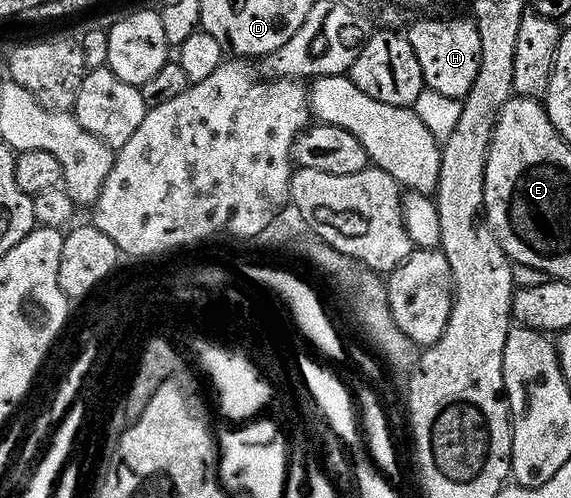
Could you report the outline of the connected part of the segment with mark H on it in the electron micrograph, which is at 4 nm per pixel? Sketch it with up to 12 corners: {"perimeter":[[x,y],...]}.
{"perimeter":[[436,18],[406,37],[427,89],[465,99],[482,64],[475,21]]}

